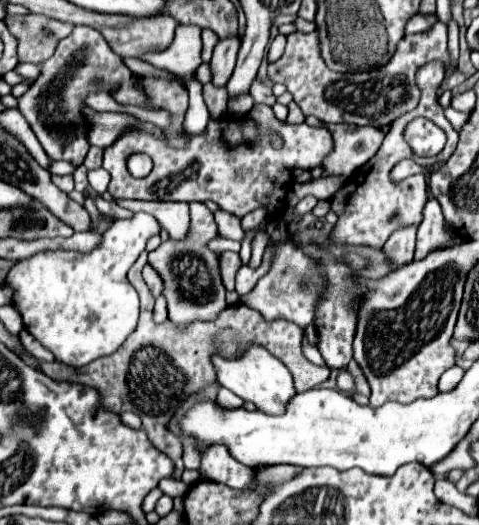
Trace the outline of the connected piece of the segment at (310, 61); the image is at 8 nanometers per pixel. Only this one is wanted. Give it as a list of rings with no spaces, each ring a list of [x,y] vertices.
[[[436,23],[434,27],[430,27],[424,33],[416,33],[416,35],[406,35],[400,43],[398,43],[398,51],[394,53],[394,57],[390,59],[388,65],[374,69],[374,71],[366,71],[366,73],[354,73],[354,75],[340,75],[334,73],[326,67],[326,63],[320,57],[318,51],[318,33],[300,33],[294,31],[292,35],[286,37],[286,49],[284,55],[274,61],[268,63],[268,77],[272,83],[284,83],[286,89],[294,95],[294,101],[298,103],[298,107],[302,109],[304,115],[314,115],[318,119],[322,119],[324,123],[354,123],[354,125],[376,125],[376,127],[384,127],[388,125],[392,119],[396,119],[398,115],[412,111],[418,105],[418,87],[414,83],[414,71],[422,65],[428,63],[430,59],[438,59],[444,61],[444,65],[450,63],[448,57],[448,33],[446,33],[446,25],[444,23]]]

